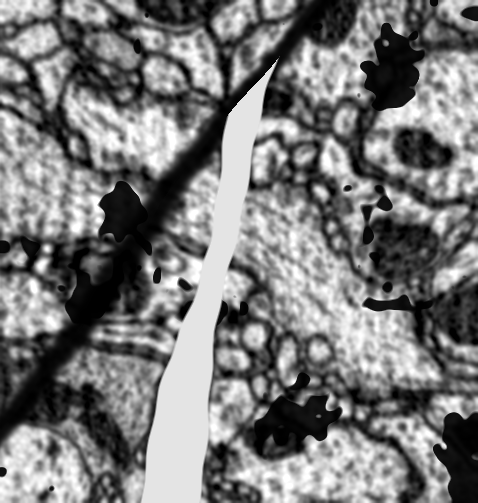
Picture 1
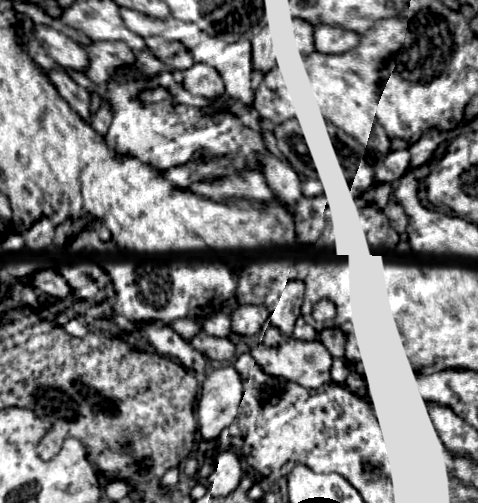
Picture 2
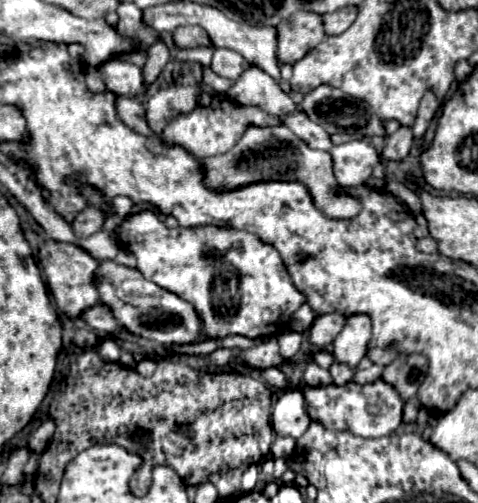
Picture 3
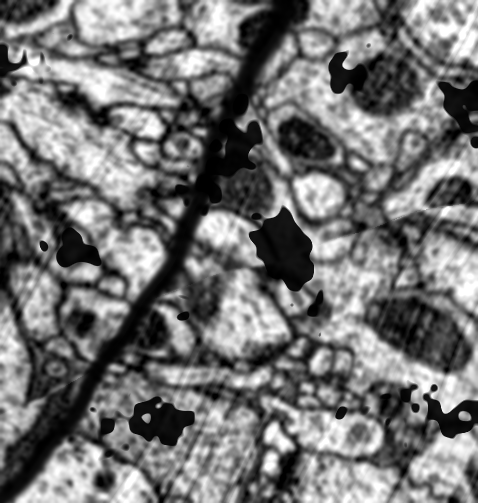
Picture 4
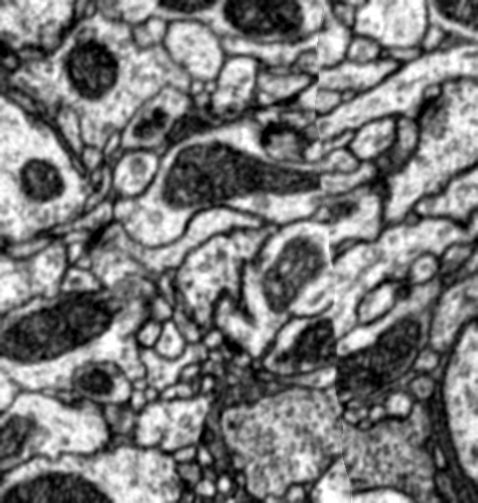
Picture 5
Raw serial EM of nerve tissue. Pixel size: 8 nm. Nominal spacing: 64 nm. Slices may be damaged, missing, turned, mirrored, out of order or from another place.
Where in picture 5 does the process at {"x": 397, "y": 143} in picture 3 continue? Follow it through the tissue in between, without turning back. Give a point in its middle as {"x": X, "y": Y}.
{"x": 91, "y": 159}

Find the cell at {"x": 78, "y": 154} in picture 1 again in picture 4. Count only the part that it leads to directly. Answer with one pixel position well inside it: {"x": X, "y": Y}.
{"x": 178, "y": 145}

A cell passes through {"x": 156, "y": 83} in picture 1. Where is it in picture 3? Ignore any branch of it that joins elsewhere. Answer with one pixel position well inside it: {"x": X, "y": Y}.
{"x": 227, "y": 64}

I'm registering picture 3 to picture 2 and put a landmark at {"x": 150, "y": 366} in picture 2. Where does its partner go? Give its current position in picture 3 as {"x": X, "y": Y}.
{"x": 223, "y": 384}

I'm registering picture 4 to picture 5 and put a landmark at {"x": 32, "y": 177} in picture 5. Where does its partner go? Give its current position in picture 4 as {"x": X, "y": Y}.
{"x": 455, "y": 191}

